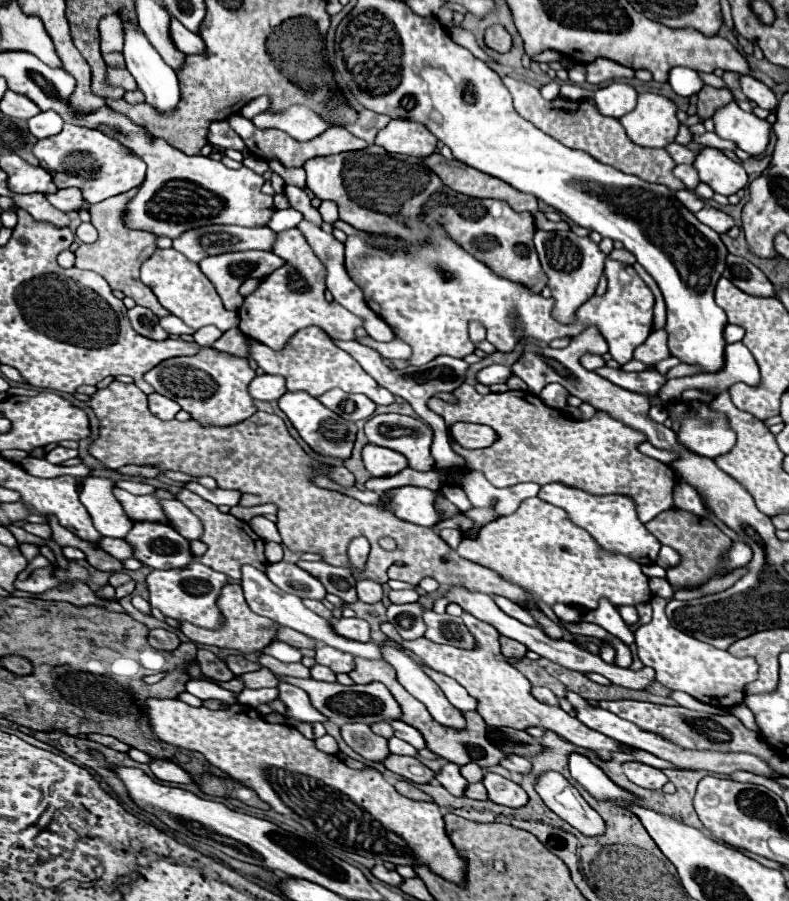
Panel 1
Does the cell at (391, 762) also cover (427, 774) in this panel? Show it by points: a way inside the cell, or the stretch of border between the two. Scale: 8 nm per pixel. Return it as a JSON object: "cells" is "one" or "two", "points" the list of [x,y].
{"cells":"one","points":[[412,776]]}

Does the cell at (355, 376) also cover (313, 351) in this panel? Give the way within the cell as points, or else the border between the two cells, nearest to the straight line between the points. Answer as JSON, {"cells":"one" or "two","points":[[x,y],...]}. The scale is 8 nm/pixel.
{"cells":"one","points":[[331,369]]}

